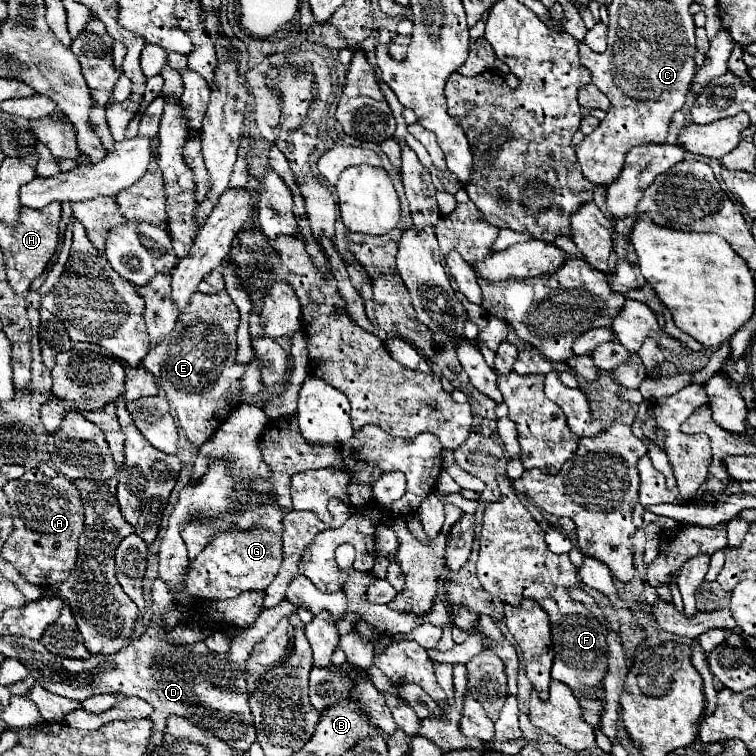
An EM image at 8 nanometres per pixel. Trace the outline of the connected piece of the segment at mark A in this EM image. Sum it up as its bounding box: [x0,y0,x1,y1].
[1,469,85,587]

